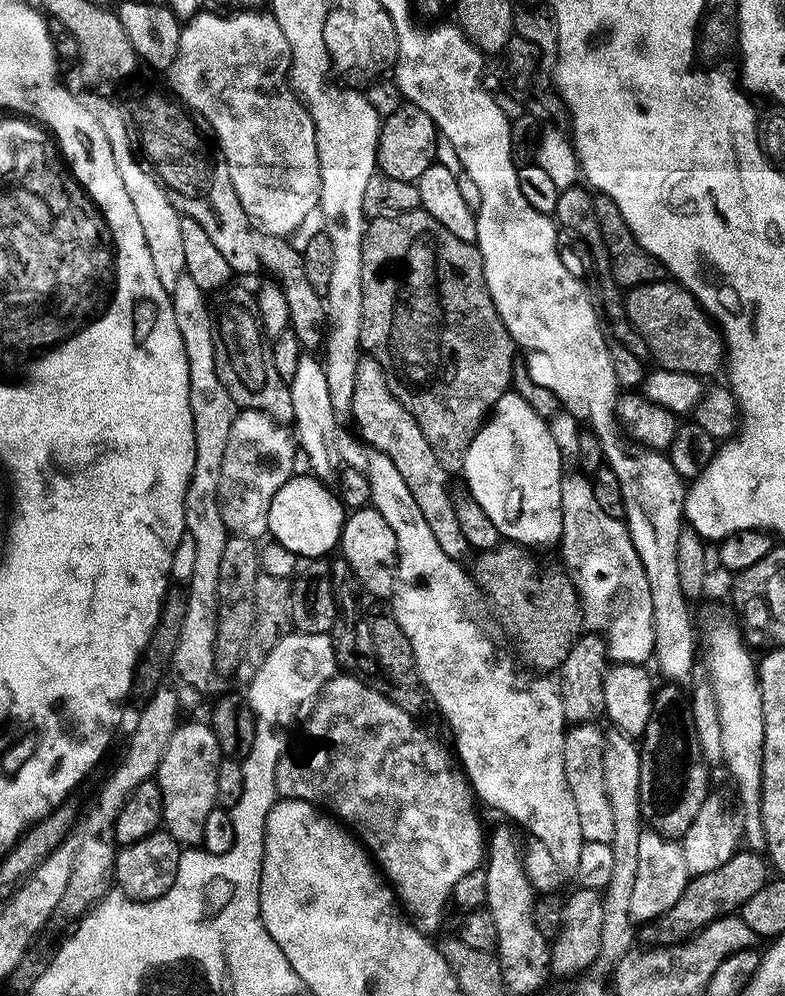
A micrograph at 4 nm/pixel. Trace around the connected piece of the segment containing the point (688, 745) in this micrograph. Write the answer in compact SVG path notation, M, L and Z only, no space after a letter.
M661 687L658 692L658 699L654 705L653 718L646 726L646 734L642 737L642 755L640 758L640 769L642 778L640 779L640 810L644 815L644 823L651 831L659 832L664 828L664 822L668 816L672 816L680 804L686 800L686 790L688 790L688 778L694 770L694 758L700 750L699 738L696 733L695 722L692 719L692 705L689 697L683 696L679 692L679 687Z

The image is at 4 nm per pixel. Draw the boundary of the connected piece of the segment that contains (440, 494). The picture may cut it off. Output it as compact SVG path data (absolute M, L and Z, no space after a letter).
M361 359L358 366L351 415L356 416L361 430L368 435L369 442L373 444L371 447L386 454L398 468L398 474L406 478L406 486L410 486L410 494L414 494L414 502L418 502L426 522L430 522L430 530L434 530L434 538L438 538L438 546L442 546L444 553L452 560L463 561L463 556L469 554L470 547L459 526L454 492L448 489L449 473L438 462L418 422L390 390L388 376L374 359Z

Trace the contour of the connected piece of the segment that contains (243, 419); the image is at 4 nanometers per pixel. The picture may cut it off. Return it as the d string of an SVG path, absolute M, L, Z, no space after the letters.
M253 408L241 411L237 415L234 430L230 432L230 438L226 442L226 454L222 458L222 482L218 486L222 522L232 536L244 536L247 540L260 542L263 541L263 536L269 535L270 506L278 490L282 490L282 486L286 486L286 482L292 479L294 458L298 451L293 433L288 433L283 427L287 428L277 417Z

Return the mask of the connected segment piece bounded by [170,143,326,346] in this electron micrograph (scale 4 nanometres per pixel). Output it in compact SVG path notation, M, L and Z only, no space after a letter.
M215 143L208 148L208 200L188 200L188 196L176 196L176 192L172 192L170 202L174 202L181 216L194 218L194 222L198 222L202 230L206 230L216 249L225 256L226 262L230 262L233 273L256 276L265 268L270 275L280 279L277 280L278 287L284 291L284 297L290 306L291 331L295 332L301 345L308 346L312 340L312 328L325 323L325 297L318 290L314 290L314 286L310 286L301 249L288 244L292 242L287 239L267 236L256 227L250 214L246 214L238 198L238 190L234 190L234 182L230 182L230 166Z

